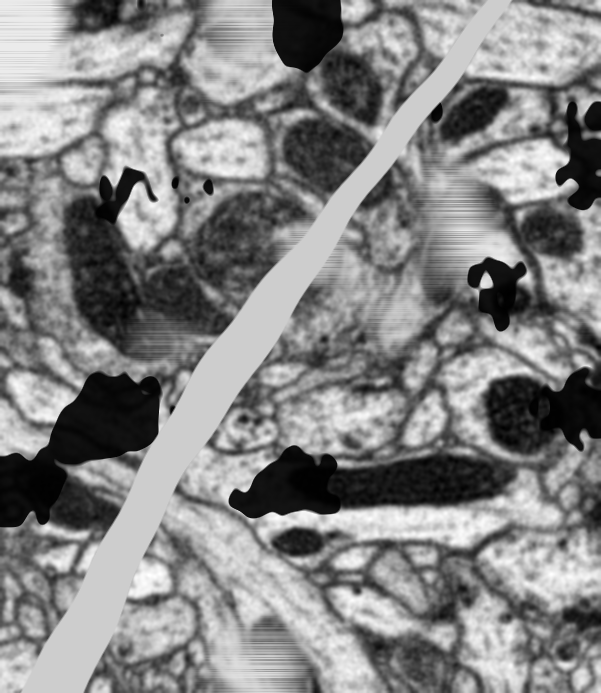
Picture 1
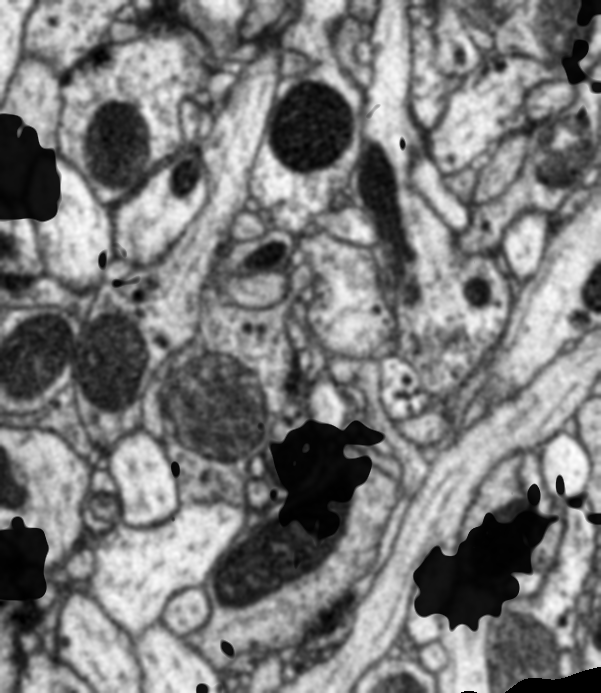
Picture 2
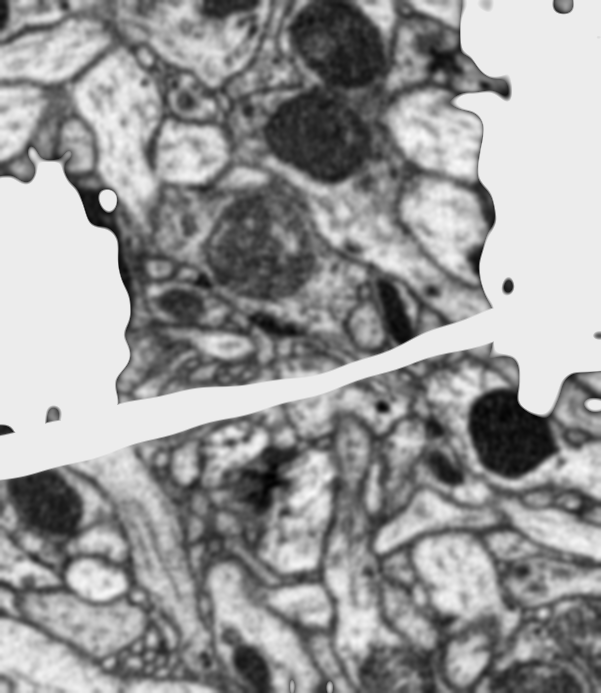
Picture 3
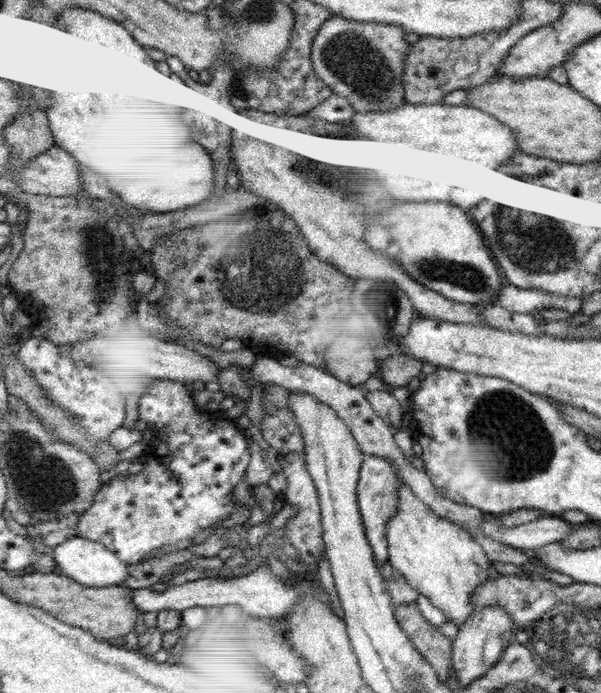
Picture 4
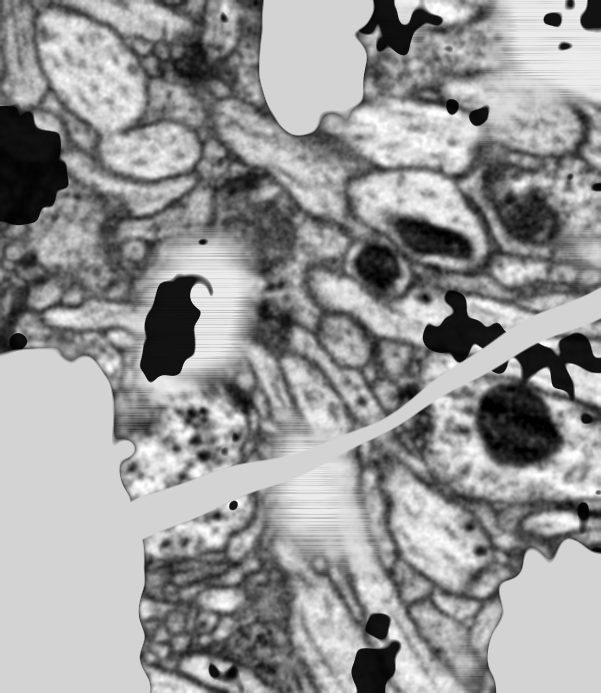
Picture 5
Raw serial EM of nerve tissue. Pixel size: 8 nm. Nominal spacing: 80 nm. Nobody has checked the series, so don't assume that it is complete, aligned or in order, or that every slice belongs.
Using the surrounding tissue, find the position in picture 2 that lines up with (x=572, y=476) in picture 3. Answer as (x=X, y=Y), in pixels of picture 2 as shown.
(x=332, y=47)

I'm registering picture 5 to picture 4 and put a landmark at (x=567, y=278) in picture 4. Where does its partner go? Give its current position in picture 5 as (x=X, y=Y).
(x=564, y=254)

